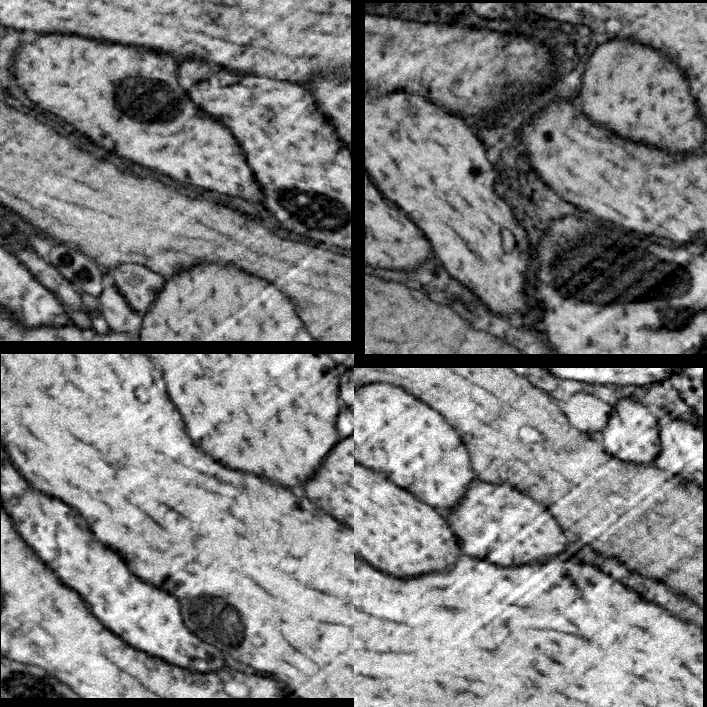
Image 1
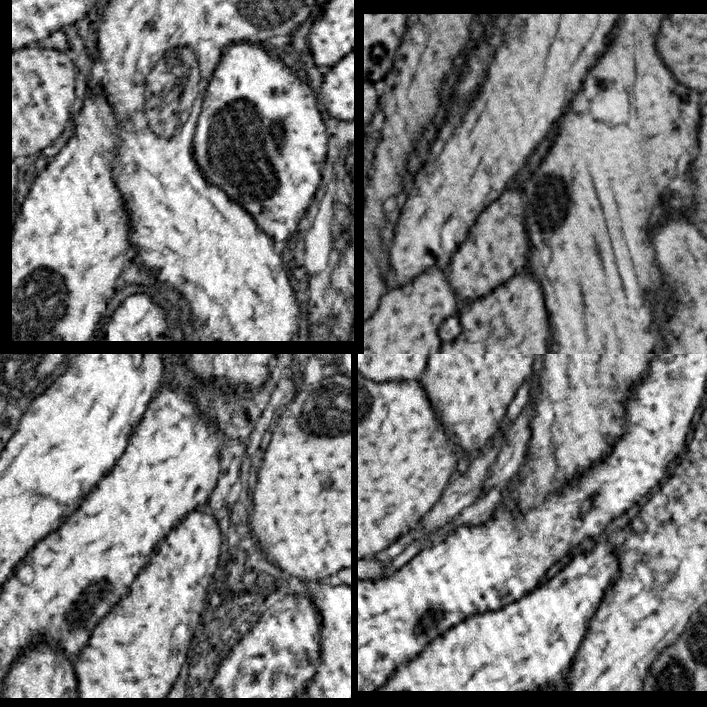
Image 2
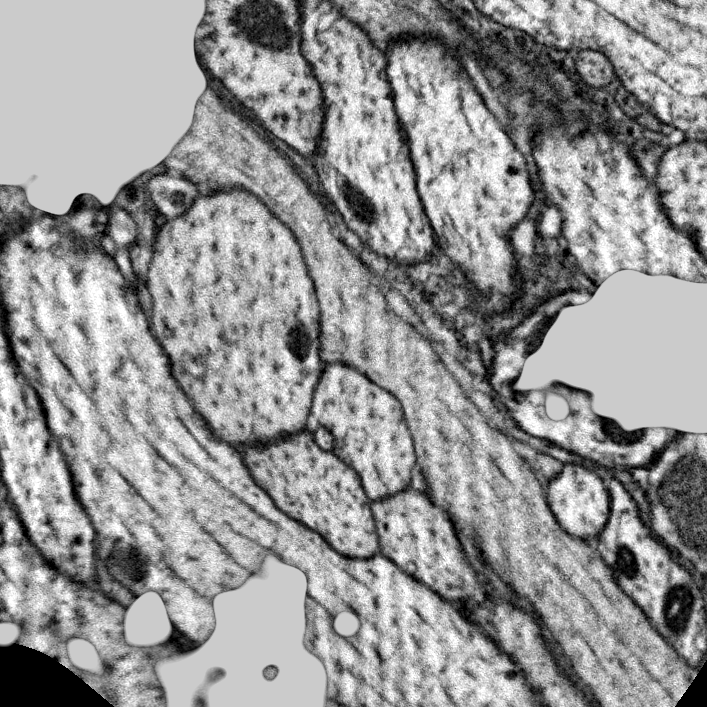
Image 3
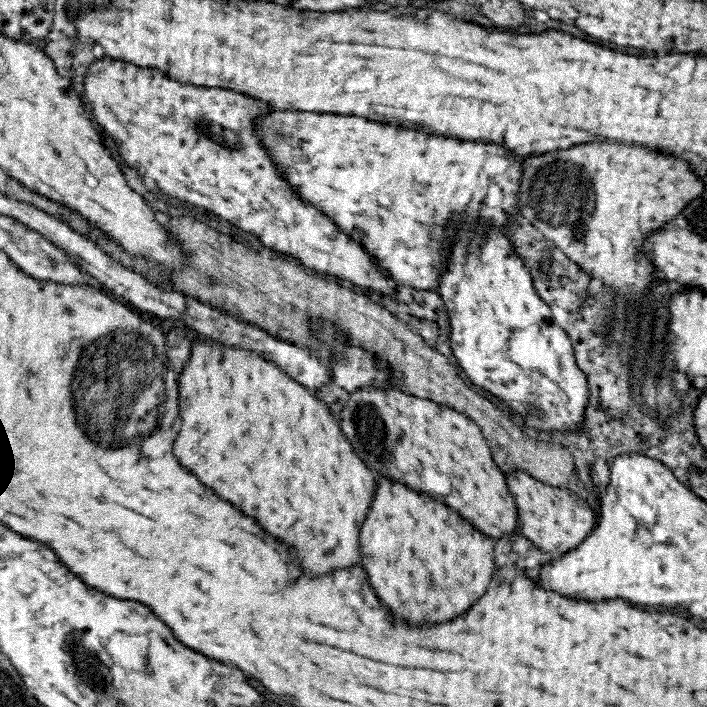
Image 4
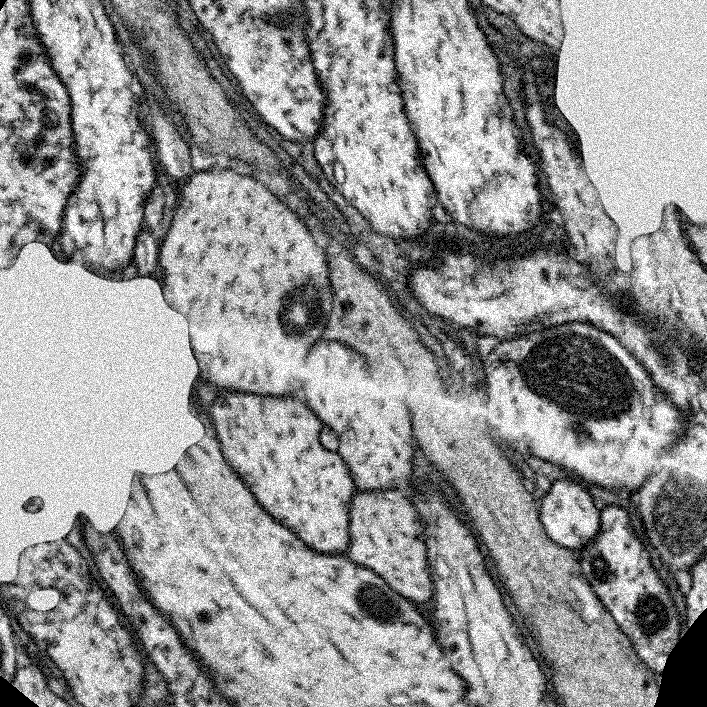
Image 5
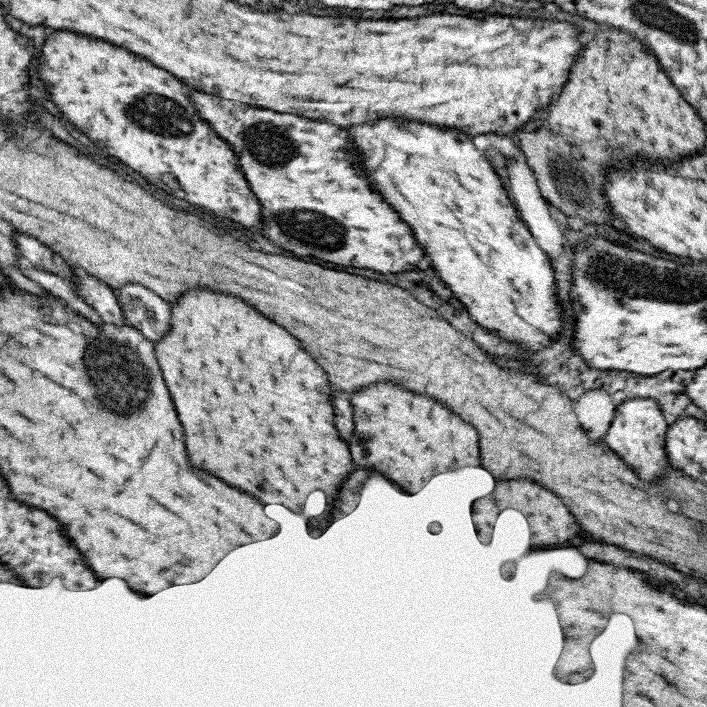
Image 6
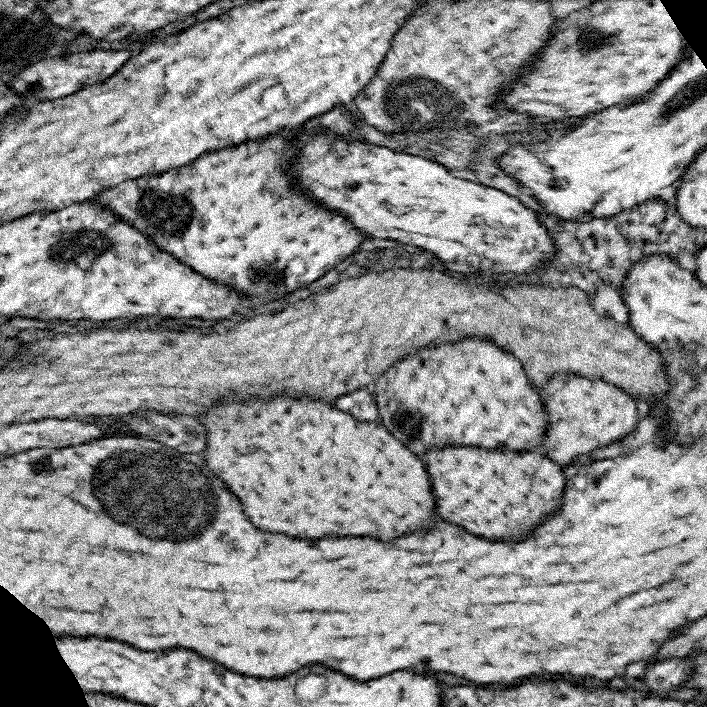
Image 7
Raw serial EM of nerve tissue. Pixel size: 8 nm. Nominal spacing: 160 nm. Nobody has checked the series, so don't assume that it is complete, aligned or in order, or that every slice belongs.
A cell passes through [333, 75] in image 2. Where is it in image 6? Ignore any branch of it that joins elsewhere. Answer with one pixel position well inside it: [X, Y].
[636, 431]

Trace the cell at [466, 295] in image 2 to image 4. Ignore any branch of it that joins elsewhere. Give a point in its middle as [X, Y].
[552, 519]

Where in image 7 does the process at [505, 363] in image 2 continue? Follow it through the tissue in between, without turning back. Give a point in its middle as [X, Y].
[495, 497]

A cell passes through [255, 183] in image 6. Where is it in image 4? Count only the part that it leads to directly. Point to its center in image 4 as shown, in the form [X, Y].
[396, 193]

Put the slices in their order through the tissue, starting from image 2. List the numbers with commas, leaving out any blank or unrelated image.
2, 5, 3, 1, 6, 7, 4

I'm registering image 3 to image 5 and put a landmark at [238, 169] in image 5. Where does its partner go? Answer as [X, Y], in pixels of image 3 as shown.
[227, 172]

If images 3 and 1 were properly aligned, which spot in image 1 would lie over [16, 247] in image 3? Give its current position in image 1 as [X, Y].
[21, 384]

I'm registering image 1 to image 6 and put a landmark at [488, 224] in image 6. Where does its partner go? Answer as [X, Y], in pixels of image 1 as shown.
[489, 228]

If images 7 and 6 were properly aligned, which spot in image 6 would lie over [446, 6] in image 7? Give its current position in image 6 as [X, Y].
[632, 83]

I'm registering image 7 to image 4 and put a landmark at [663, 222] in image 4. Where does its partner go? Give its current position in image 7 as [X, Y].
[548, 74]

